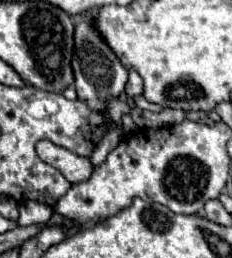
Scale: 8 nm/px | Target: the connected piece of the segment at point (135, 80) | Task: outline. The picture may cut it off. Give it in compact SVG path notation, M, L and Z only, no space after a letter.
M130 70L128 72L128 84L126 84L126 94L130 96L130 98L136 98L136 96L142 96L142 78L134 72L134 70Z

